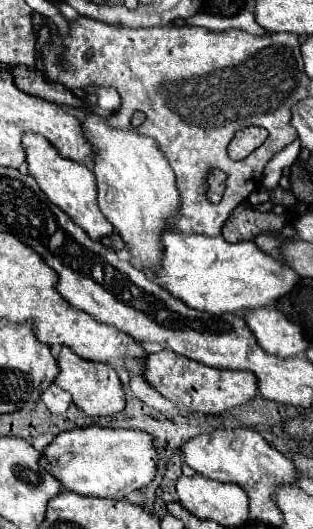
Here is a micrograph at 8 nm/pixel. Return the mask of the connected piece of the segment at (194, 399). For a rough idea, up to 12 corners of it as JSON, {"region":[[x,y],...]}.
{"region":[[174,351],[144,357],[168,401],[208,415],[254,397],[252,371],[214,369]]}

